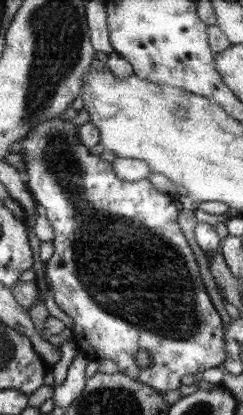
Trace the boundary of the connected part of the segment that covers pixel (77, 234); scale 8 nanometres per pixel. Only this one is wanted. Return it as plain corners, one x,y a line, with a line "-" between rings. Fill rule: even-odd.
61,116
35,125
26,140
21,141
21,146
20,153
25,163
25,184
36,200
36,204
44,208
43,214
50,220
54,230
53,238
50,240
54,246
54,253
47,262
44,262
45,276
55,302
67,316
73,319
73,328
68,333
80,353
95,360
112,360
117,364
120,374
146,383
147,386
151,385
155,390
163,393
177,390
181,386
183,376
195,375
195,372
203,373
205,368
221,368
221,364
227,358
227,352
225,352
226,332
223,332
223,322
219,318
219,312
215,310
211,298
205,292
205,286
203,286
201,274
199,274
199,266
197,266
197,260
189,248
189,242
185,240
185,236
181,234
181,228
177,224
179,212
177,212
175,200
168,193
163,194
163,192
155,190
148,178
139,182
127,182
126,179
119,178
109,161
105,162
103,158
95,156
89,151
90,148
87,148
86,143
83,143
79,138
78,127
71,121
62,119
-
137,352
149,352
153,365
145,369
137,368
137,364
135,364

